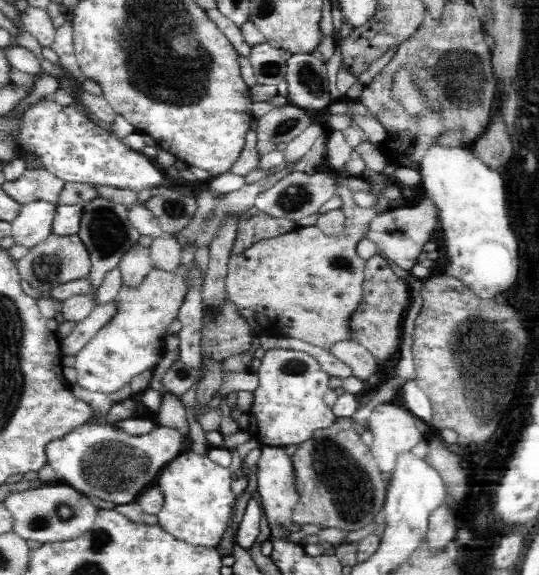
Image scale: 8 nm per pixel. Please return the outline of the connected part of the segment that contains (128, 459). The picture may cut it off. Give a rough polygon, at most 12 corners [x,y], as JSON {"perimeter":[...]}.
{"perimeter":[[72,393],[89,419],[48,443],[60,483],[115,505],[136,502],[183,452],[162,426],[109,421],[109,394]]}

